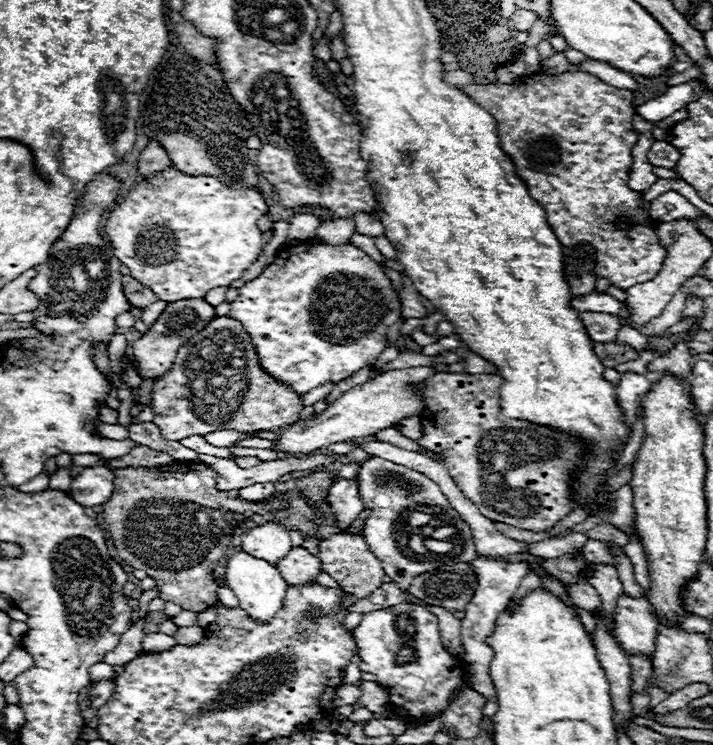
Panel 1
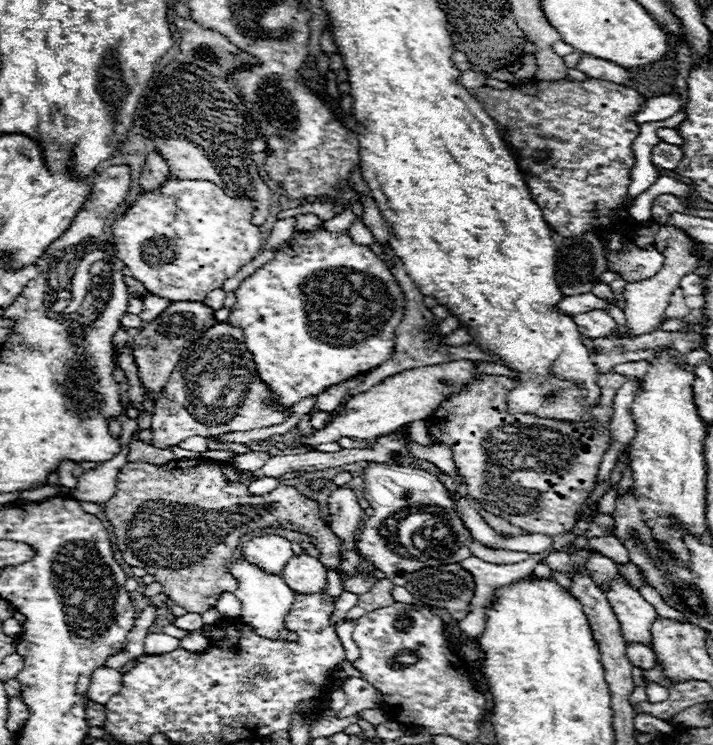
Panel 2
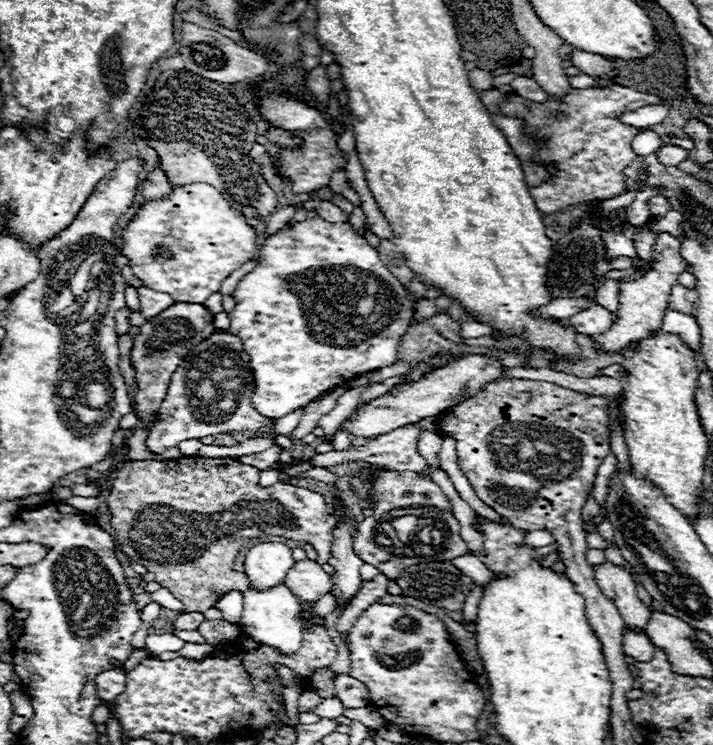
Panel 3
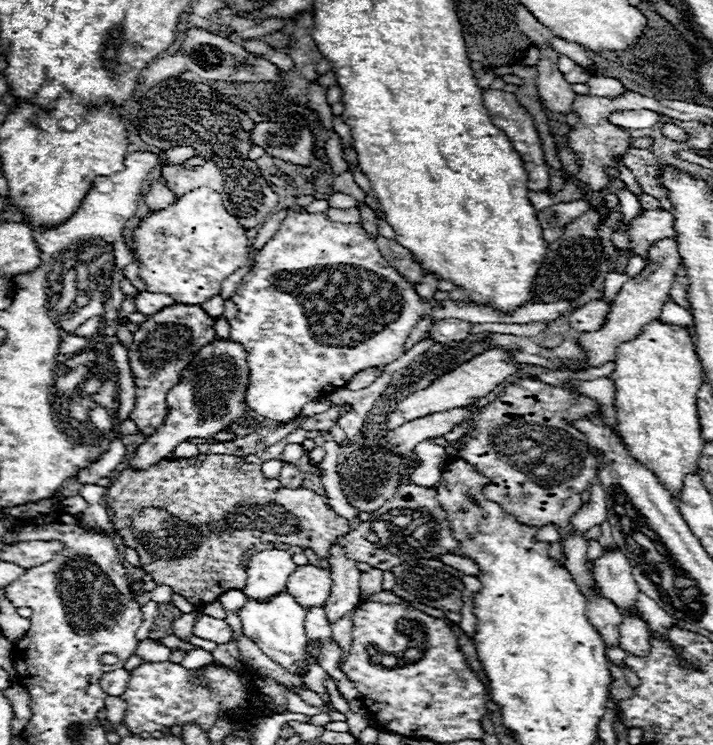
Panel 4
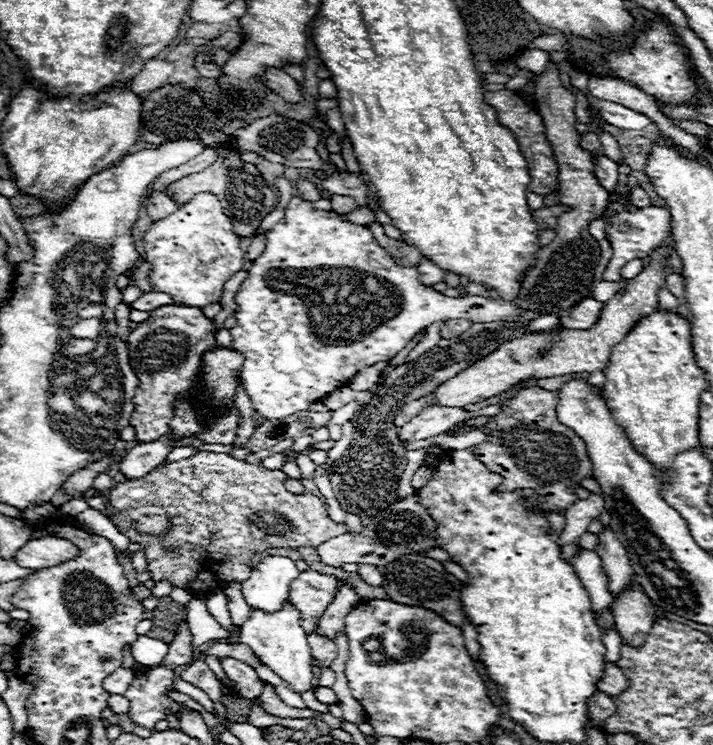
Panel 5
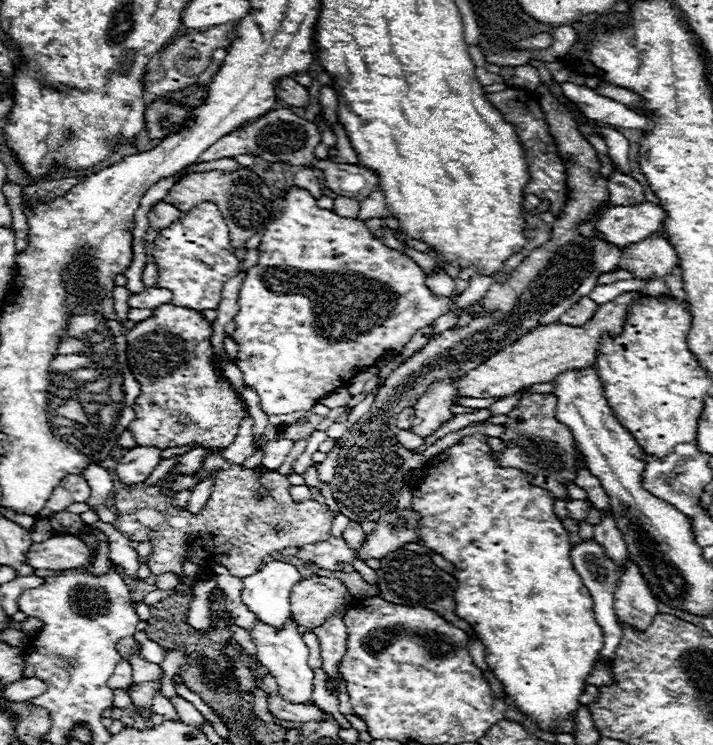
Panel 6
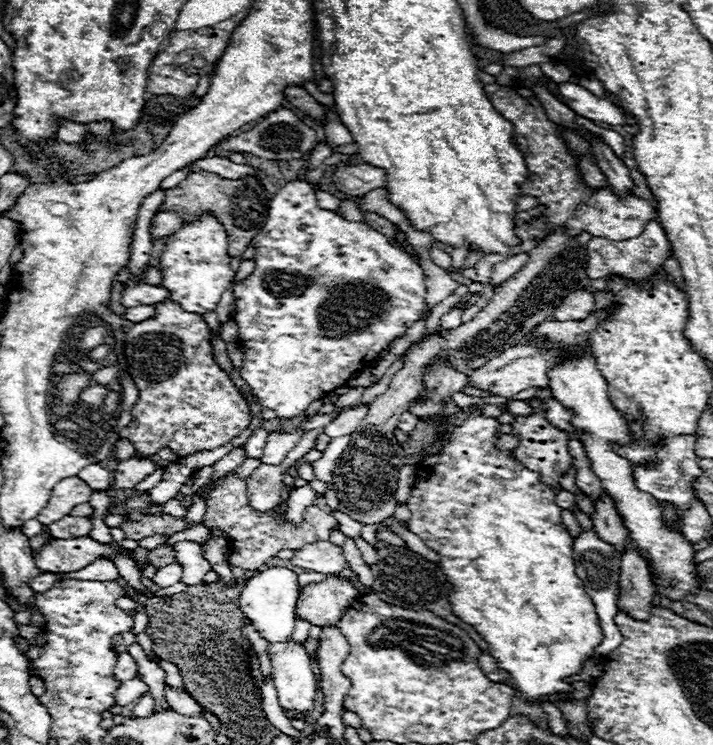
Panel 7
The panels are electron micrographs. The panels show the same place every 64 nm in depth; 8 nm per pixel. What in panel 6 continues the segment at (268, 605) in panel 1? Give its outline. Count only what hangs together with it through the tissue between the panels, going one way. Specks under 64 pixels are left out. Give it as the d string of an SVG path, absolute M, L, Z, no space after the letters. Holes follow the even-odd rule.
M256 620L252 638L258 648L258 660L270 670L278 684L278 696L290 704L312 704L312 680L314 672L308 666L308 646L302 642L302 636L296 632L296 622L290 620L282 632L274 632L274 628Z

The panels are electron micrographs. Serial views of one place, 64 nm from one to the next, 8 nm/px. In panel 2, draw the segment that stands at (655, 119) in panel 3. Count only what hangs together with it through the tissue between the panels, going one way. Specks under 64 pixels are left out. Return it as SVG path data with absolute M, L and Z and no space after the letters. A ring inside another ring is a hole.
M668 94L668 96L658 96L648 100L648 104L644 104L644 108L640 108L634 116L632 122L640 124L648 124L648 122L662 122L666 118L670 118L672 114L676 114L680 110L680 98L678 94Z

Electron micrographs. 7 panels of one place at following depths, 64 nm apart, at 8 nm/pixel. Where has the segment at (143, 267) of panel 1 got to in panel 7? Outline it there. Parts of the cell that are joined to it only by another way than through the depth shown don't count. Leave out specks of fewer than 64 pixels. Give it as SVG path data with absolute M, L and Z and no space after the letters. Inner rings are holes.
M206 216L194 224L182 224L172 238L168 238L166 248L160 256L160 272L164 278L164 288L172 292L172 300L184 306L188 312L208 314L218 308L218 302L234 278L228 258L228 236L216 218Z

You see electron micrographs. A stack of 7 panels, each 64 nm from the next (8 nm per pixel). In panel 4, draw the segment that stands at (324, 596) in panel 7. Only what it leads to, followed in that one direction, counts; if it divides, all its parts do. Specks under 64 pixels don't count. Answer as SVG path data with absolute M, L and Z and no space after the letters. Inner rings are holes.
M310 564L298 566L296 572L288 578L286 590L304 610L324 606L332 590L332 574Z

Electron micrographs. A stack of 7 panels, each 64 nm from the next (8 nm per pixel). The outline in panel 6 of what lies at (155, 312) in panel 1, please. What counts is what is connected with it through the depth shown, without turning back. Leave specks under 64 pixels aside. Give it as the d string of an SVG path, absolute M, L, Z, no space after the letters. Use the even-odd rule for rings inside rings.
M144 288L144 292L140 294L130 294L128 296L128 306L130 308L156 308L160 304L168 304L172 302L172 292L164 290L164 288Z

